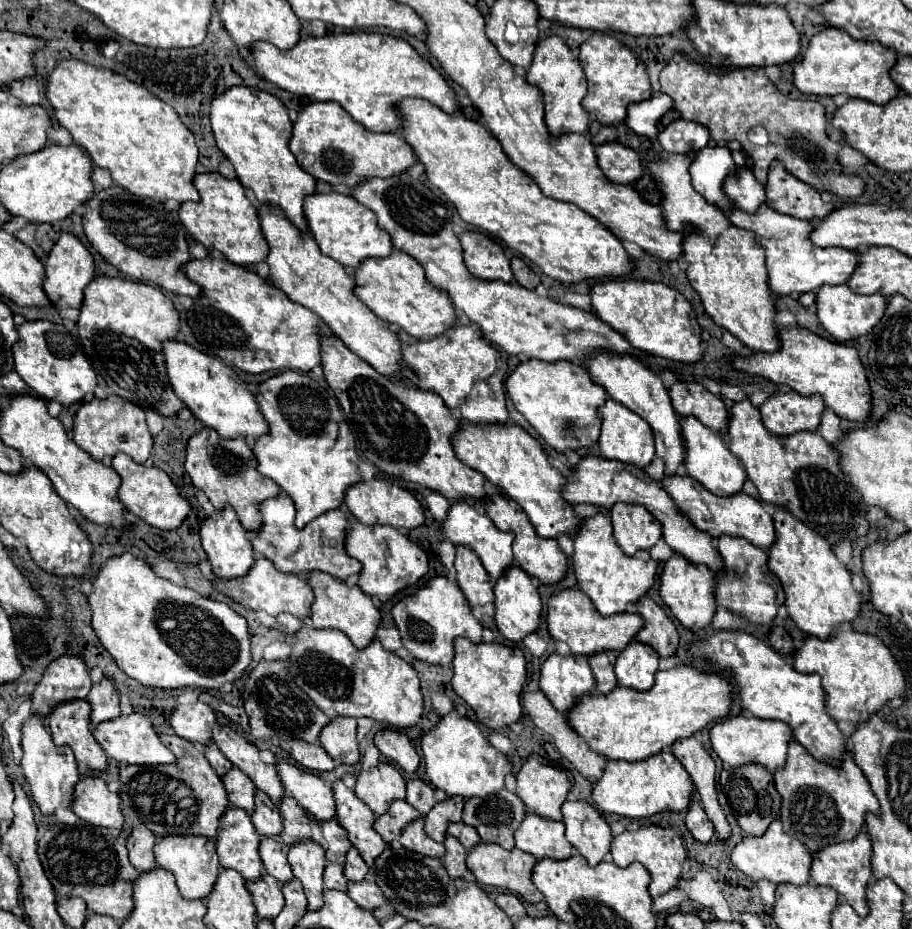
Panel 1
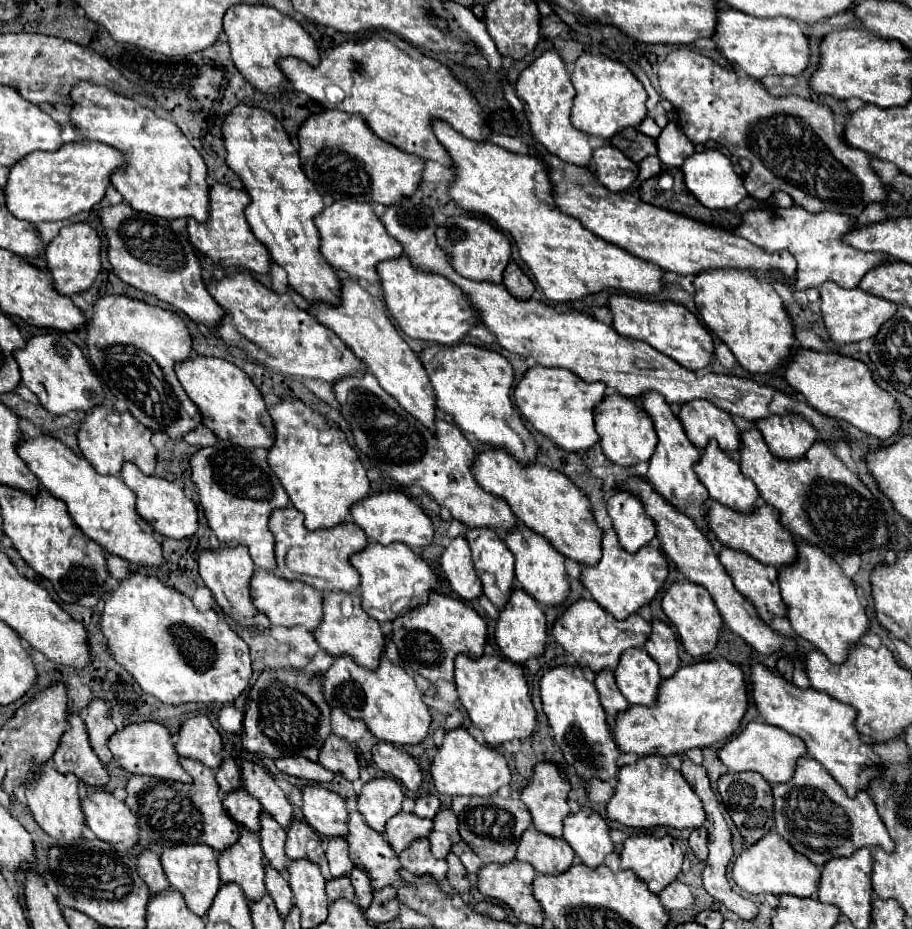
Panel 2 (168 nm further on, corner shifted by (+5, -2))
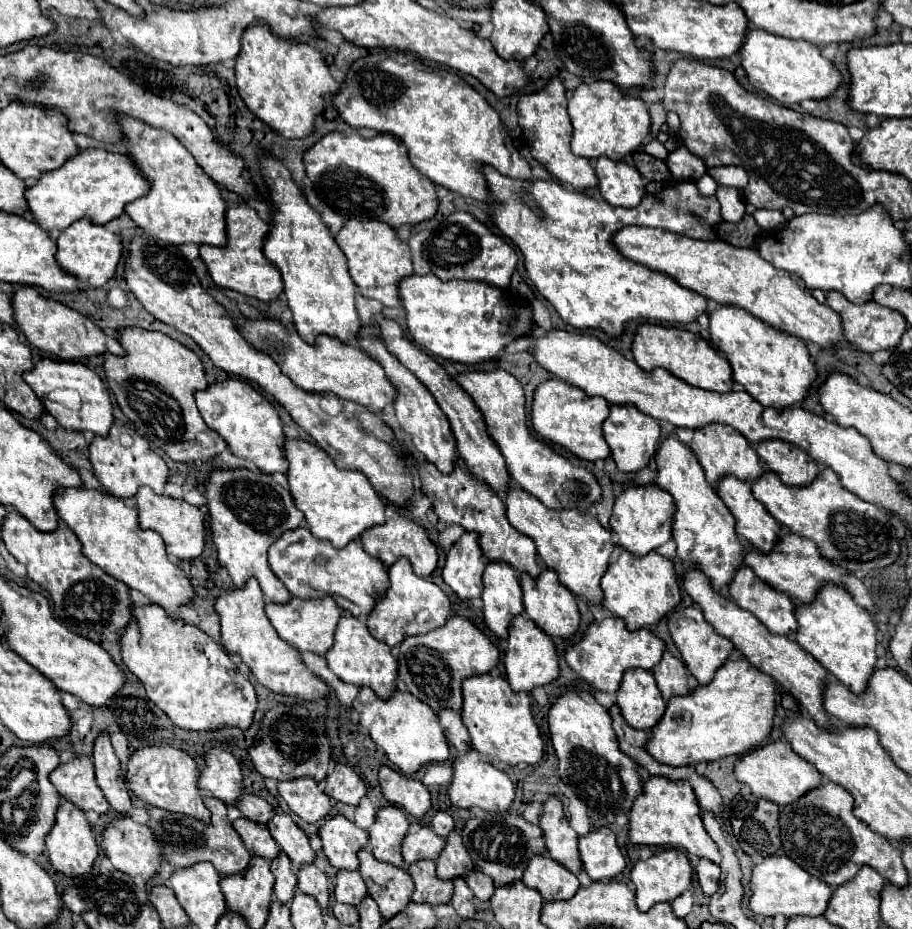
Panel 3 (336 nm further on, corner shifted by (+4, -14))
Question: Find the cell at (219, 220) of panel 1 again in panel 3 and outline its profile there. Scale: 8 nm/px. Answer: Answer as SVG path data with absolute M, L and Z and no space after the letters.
M246 204L228 208L226 226L228 226L228 244L226 246L222 246L222 248L206 246L206 244L200 246L200 256L206 264L212 280L216 282L216 286L240 292L244 296L250 296L250 298L256 298L262 302L276 300L284 290L284 282L282 282L282 276L278 278L278 268L272 262L268 262L262 252L264 238L266 238L270 226L264 220L260 220L256 210L252 210Z

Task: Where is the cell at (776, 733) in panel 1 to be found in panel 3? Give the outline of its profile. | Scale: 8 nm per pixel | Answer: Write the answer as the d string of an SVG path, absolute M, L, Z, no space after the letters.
M784 740L780 742L770 742L762 748L756 748L748 754L744 754L738 762L736 762L736 778L744 784L748 784L752 788L752 794L758 798L766 798L772 800L778 806L786 806L796 802L800 796L808 794L810 790L818 788L822 784L820 772L816 770L816 766L812 766L808 760L800 758L792 746Z

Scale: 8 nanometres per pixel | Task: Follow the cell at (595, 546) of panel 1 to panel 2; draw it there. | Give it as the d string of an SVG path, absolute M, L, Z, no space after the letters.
M605 530L601 540L603 556L593 566L581 566L581 584L591 592L593 600L617 620L625 620L629 614L637 612L643 604L649 604L653 596L659 592L667 578L667 560L661 550L643 546L635 554L629 554L621 548L615 530Z

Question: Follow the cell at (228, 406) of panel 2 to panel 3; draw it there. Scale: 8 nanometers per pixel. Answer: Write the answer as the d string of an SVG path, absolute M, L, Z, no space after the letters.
M226 380L210 384L208 390L196 392L196 404L204 418L204 422L216 430L232 450L234 456L252 460L262 472L274 474L274 472L288 472L288 460L284 456L284 430L278 410L270 404L270 400L254 390L244 380Z

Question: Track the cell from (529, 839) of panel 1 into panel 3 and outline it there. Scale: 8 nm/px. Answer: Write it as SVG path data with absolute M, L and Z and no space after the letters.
M548 854L534 856L530 860L532 862L528 864L522 882L528 888L538 890L544 902L570 900L578 892L580 888L578 878L570 870L566 870L562 864L554 862Z

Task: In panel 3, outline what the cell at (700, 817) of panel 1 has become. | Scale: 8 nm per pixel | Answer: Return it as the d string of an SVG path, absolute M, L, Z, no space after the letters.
M700 858L698 866L696 866L696 874L698 874L698 882L700 882L706 896L712 896L714 892L718 892L718 888L720 888L720 866L714 866L714 862L706 862L704 858Z

